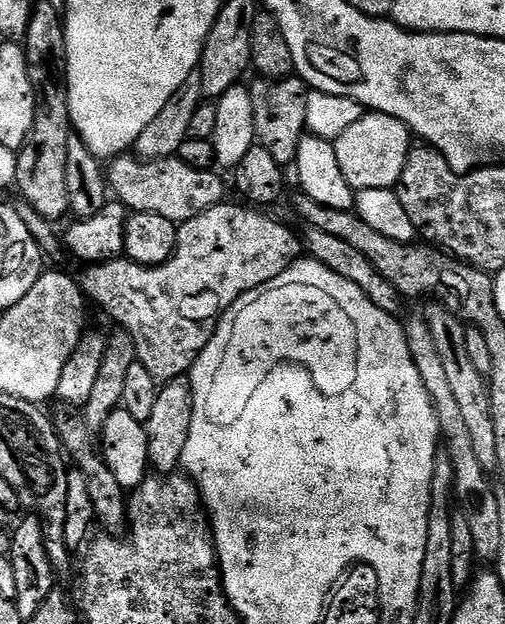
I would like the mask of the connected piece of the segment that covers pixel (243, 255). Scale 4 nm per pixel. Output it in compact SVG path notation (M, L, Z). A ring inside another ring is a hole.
M218 204L205 210L205 214L178 225L179 237L175 253L164 264L148 266L120 258L82 269L81 287L84 297L90 303L92 300L93 303L100 304L119 323L116 325L122 331L131 333L137 342L141 341L138 363L143 364L145 370L149 370L149 374L153 374L157 381L166 382L175 380L178 376L187 376L201 350L205 350L211 341L216 321L227 311L227 307L237 302L241 294L269 284L273 278L277 278L277 274L289 270L289 266L300 259L301 240L297 232L286 228L281 221L274 220L271 216L262 216L259 213L262 211L254 207L239 204Z

